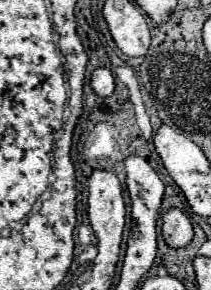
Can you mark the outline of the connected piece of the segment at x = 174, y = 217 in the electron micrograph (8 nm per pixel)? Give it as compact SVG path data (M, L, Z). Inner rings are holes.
M171 208L163 216L163 238L171 248L185 248L193 240L193 226L179 208Z

